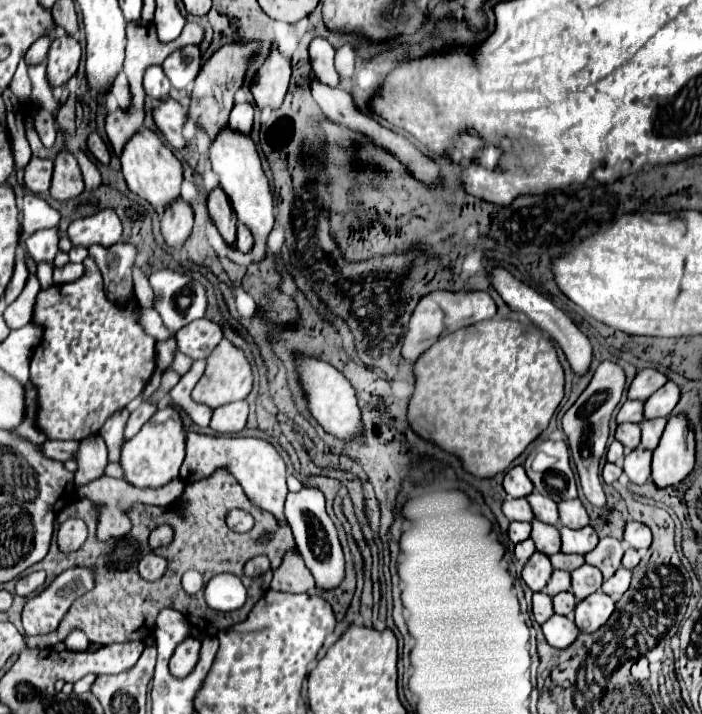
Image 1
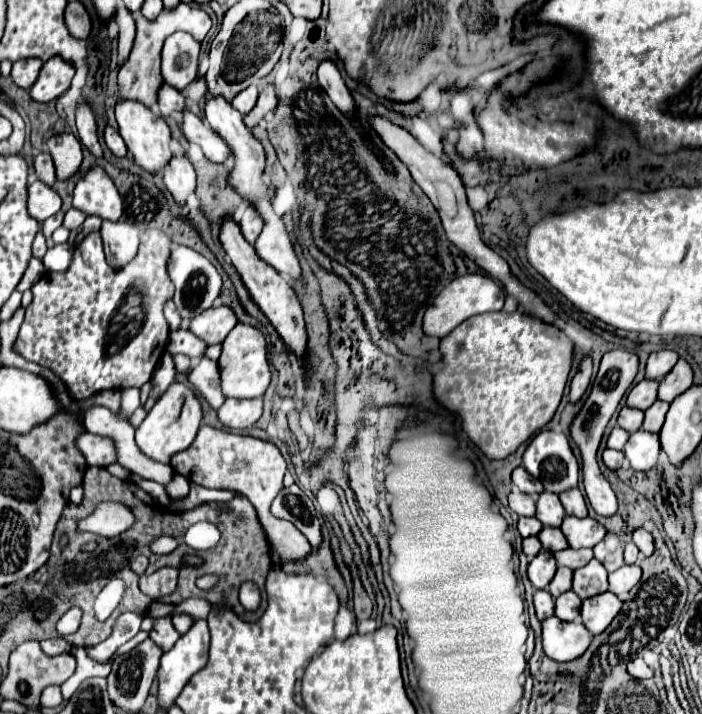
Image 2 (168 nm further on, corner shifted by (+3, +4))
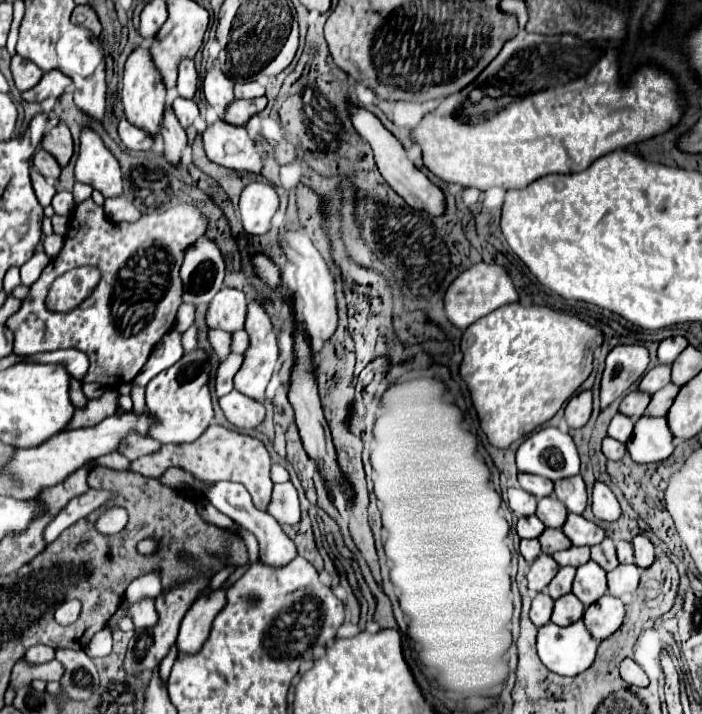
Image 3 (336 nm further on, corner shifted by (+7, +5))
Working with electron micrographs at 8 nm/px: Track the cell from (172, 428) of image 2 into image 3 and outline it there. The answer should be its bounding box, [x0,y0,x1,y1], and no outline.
[147,350,213,444]

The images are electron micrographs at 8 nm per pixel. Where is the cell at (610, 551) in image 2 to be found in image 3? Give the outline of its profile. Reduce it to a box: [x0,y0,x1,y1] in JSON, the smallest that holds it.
[591,538,619,572]

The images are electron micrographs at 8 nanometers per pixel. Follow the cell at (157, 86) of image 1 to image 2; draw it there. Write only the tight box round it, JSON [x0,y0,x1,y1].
[159,85,185,117]

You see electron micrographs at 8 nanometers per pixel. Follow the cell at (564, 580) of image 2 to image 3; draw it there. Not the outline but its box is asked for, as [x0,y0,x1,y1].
[547,566,575,600]

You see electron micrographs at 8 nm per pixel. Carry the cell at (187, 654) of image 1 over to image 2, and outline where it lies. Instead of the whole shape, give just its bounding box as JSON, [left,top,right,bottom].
[149,617,179,651]

